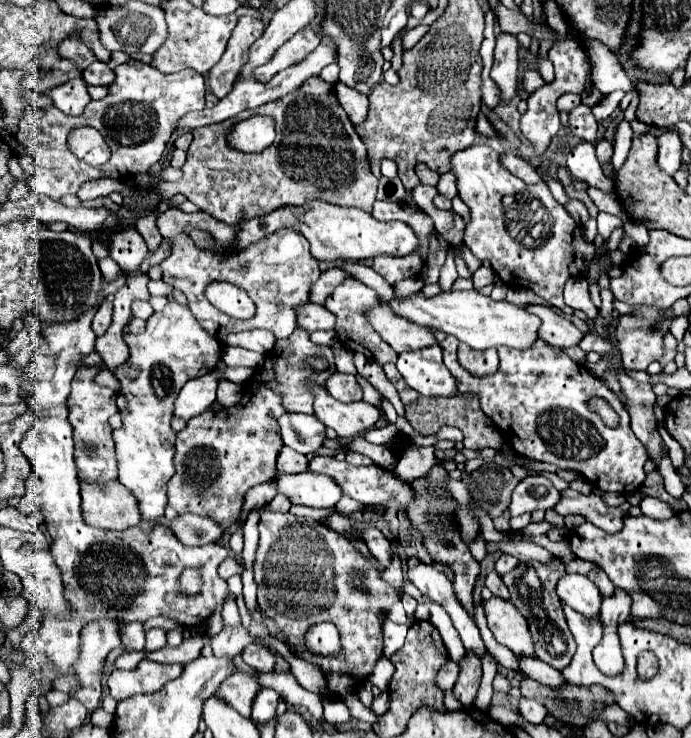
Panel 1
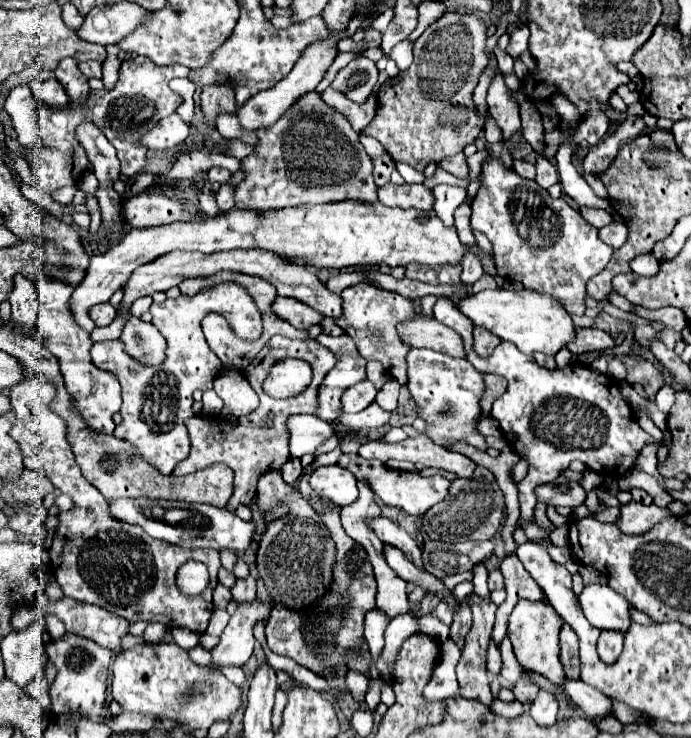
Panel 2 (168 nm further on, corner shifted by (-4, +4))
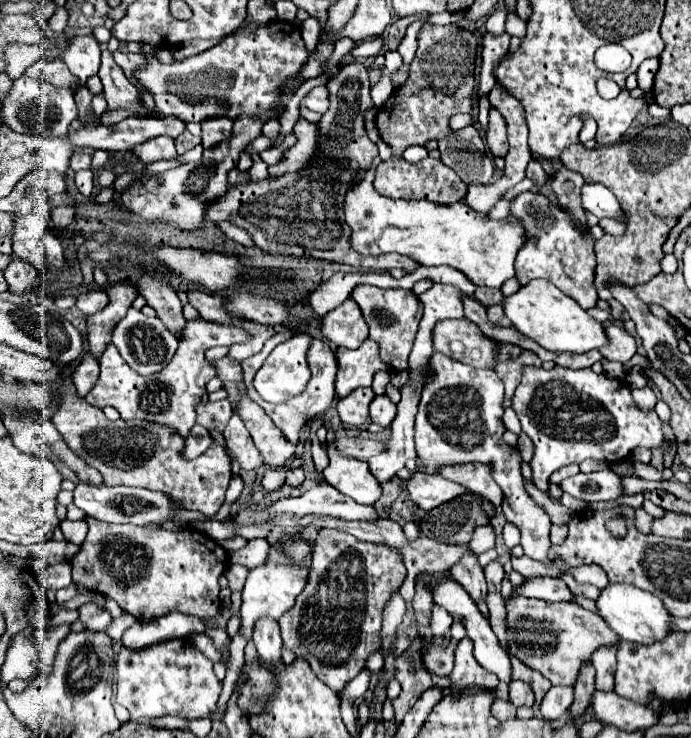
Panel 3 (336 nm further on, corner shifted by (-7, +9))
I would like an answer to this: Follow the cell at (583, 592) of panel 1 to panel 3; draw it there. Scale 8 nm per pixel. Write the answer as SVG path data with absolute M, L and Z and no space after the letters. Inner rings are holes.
M611 583L607 589L601 591L601 595L597 599L597 607L599 607L599 615L605 619L605 623L621 639L631 641L631 643L651 645L651 643L657 643L659 639L663 639L663 635L669 635L673 631L673 627L671 627L673 617L663 607L661 599L657 599L657 595L651 595L649 591L637 589L635 585Z

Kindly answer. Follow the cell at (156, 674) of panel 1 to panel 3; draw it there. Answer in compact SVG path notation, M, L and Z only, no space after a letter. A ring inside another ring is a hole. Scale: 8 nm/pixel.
M171 639L141 651L121 649L117 655L117 703L123 705L133 721L149 721L163 715L177 715L187 721L209 717L221 695L211 661L185 639Z

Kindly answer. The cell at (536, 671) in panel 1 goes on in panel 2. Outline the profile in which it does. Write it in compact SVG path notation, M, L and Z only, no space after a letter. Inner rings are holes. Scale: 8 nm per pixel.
M564 678L562 684L564 692L570 696L570 700L580 706L584 710L586 716L604 716L608 712L612 712L612 704L610 698L604 696L600 690L584 684L582 680L572 680L572 678Z

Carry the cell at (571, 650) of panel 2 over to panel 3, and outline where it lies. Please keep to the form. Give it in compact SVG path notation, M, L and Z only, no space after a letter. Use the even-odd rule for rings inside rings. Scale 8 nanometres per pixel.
M585 665L581 667L581 673L577 677L577 683L575 683L575 701L569 709L573 721L581 719L587 711L587 707L591 705L591 695L595 691L595 669L593 665Z

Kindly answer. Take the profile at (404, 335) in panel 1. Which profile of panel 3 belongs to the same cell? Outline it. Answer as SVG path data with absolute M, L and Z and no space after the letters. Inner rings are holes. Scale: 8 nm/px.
M469 319L439 321L433 331L435 351L479 369L495 369L495 341Z

